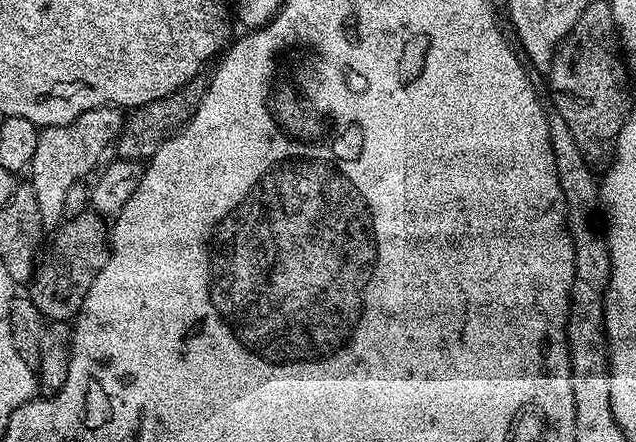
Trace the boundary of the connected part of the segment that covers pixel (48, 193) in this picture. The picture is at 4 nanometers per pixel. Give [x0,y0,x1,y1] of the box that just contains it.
[29,105,125,230]

